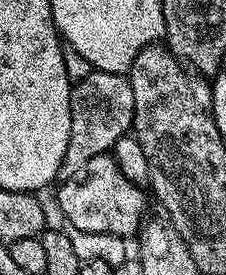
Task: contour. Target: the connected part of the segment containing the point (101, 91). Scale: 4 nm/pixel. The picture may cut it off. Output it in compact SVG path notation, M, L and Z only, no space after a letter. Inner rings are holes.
M92 70L88 76L75 81L70 98L70 142L66 146L66 158L62 158L60 176L70 177L82 170L90 158L111 153L112 147L132 132L133 118L134 90L127 75Z

